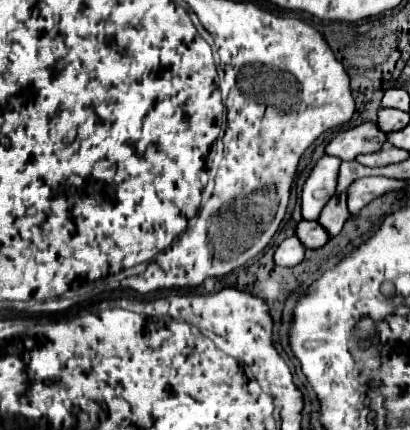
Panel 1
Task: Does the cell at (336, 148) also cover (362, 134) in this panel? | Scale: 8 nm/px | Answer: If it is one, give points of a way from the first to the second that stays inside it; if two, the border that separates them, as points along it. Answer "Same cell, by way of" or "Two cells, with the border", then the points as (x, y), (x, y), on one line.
Same cell, by way of (349, 137)

